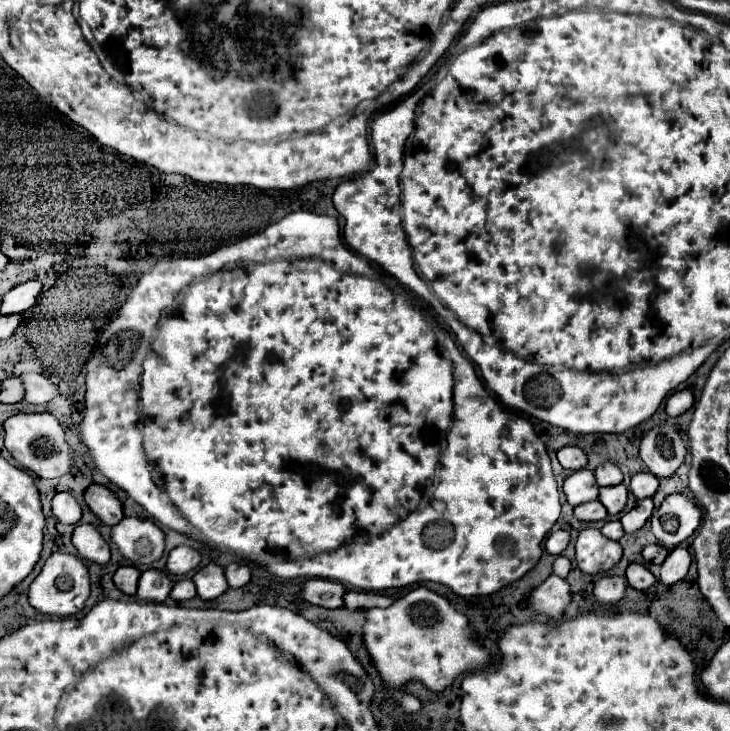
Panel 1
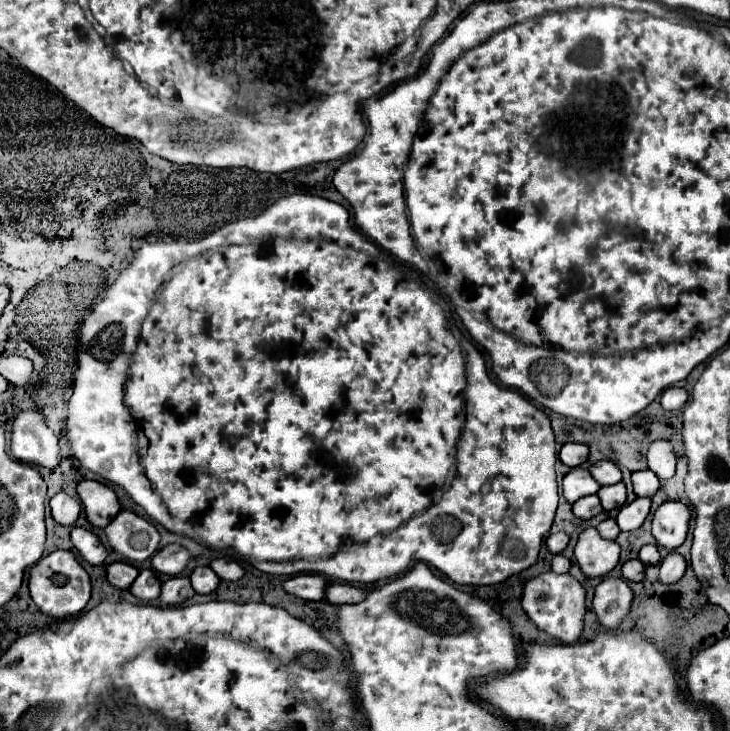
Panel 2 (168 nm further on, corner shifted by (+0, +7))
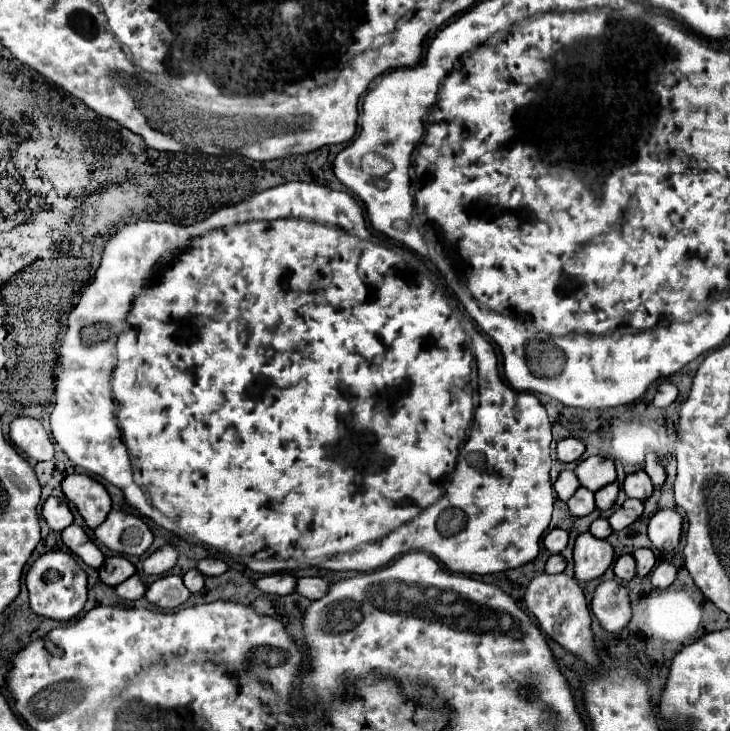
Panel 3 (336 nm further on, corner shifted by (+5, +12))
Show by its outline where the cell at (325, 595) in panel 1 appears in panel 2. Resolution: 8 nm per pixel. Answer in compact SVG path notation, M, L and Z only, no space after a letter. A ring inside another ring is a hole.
M295 575L283 583L283 589L287 593L307 601L323 599L323 587L327 587L327 583L319 575Z

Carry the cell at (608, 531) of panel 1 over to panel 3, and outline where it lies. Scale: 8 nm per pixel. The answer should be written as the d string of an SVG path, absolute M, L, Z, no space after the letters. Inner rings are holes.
M598 518L598 520L594 520L592 522L592 526L590 526L590 532L596 536L596 538L608 538L610 536L610 532L612 532L612 528L610 528L610 524L608 524L608 520L604 520L604 518Z

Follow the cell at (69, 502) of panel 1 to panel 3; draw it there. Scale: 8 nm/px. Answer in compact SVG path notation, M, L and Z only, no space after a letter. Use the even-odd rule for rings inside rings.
M50 496L42 506L42 516L48 522L48 526L56 532L62 532L66 526L72 524L72 510L70 506L56 496Z

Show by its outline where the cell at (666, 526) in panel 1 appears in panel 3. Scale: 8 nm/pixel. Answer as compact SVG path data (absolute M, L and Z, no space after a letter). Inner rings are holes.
M660 508L648 522L648 538L660 552L676 548L682 534L682 516L674 508Z

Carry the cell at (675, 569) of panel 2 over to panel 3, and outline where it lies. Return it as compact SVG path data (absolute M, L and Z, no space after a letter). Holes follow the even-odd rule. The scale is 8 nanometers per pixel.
M662 560L654 568L654 572L650 574L650 580L652 580L652 584L656 588L668 588L674 582L674 578L676 578L676 566L672 562L668 562L668 560Z

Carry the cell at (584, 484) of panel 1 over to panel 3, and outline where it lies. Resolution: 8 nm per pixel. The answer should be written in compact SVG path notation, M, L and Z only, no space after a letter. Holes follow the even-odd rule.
M564 470L564 472L560 472L560 476L558 476L558 480L554 482L554 490L556 490L556 494L558 494L558 498L560 500L568 500L576 490L580 488L580 480L576 478L576 474L574 472L568 472L568 470Z

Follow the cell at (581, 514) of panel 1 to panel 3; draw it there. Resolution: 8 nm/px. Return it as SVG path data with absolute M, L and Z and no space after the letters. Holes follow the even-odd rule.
M578 488L566 504L568 504L568 510L572 516L586 516L596 508L594 492L588 488Z

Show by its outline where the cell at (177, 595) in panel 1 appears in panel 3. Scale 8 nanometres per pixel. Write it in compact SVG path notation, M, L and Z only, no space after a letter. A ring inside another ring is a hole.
M172 574L162 576L156 582L152 582L146 592L148 602L152 602L154 606L158 606L162 610L170 610L170 608L184 604L188 600L188 596L190 596L190 592L184 586L182 576L172 576Z

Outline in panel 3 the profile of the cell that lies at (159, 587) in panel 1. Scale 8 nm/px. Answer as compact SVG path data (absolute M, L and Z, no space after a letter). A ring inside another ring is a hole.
M134 574L126 582L122 582L122 584L116 586L116 594L122 600L138 600L138 598L142 598L146 594L146 584L140 578L140 574Z

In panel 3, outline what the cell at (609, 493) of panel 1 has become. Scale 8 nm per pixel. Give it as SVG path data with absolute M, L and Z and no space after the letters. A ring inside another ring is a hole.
M618 482L608 484L606 488L600 488L600 490L596 492L596 508L600 508L600 510L610 508L610 506L616 502L618 490L620 490L620 488L618 488Z

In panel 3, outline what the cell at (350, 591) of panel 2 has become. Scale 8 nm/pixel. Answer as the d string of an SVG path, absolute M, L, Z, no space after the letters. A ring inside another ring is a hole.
M298 578L298 588L296 590L298 590L298 594L302 594L310 600L318 600L330 590L330 584L322 578Z

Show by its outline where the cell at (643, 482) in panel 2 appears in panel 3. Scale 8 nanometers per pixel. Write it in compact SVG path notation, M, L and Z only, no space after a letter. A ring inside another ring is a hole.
M638 470L634 474L628 474L624 480L624 492L628 498L638 498L638 500L646 500L652 494L652 482L650 476L644 470Z

